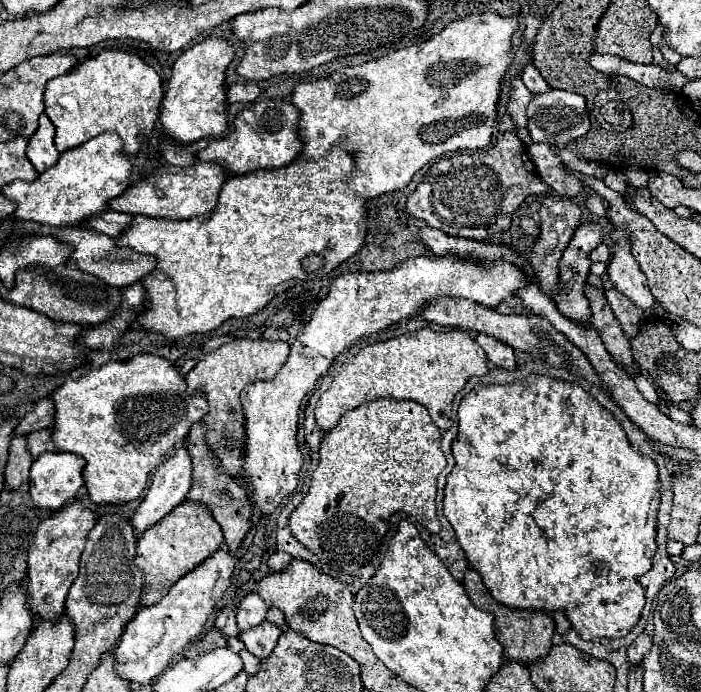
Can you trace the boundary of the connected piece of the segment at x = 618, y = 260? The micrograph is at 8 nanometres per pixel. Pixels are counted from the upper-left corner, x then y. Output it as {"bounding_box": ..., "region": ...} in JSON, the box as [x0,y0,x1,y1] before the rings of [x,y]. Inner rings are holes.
{"bounding_box":[608,228,660,318],"region":[[[614,228],[610,232],[610,238],[616,242],[614,256],[608,264],[608,276],[612,284],[616,286],[618,292],[628,296],[636,306],[640,306],[646,318],[660,318],[654,308],[656,300],[646,286],[646,276],[630,252],[630,242],[626,238],[626,232],[620,228]]]}

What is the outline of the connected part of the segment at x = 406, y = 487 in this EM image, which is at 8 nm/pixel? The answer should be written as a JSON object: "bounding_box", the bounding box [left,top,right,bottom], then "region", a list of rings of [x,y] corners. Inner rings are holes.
{"bounding_box":[290,398,446,574],"region":[[[392,398],[366,402],[348,416],[344,414],[330,436],[332,442],[338,442],[338,466],[326,466],[326,470],[318,466],[306,498],[290,514],[294,538],[318,554],[320,562],[334,562],[330,568],[342,574],[358,574],[384,544],[384,516],[404,514],[412,524],[422,524],[418,532],[426,544],[440,532],[434,500],[436,478],[444,470],[446,458],[440,450],[440,430],[424,406]]]}

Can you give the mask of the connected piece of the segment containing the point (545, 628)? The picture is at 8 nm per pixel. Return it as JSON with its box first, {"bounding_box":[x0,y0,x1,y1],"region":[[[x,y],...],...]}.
{"bounding_box":[464,568,554,662],"region":[[[468,568],[464,576],[464,588],[470,596],[470,600],[478,606],[488,610],[494,616],[494,632],[498,642],[504,646],[504,658],[516,660],[516,662],[532,662],[542,658],[542,654],[548,654],[552,648],[552,636],[554,636],[554,620],[552,614],[544,610],[520,610],[520,608],[508,608],[492,598],[488,588],[484,586],[480,574],[474,568]]]}

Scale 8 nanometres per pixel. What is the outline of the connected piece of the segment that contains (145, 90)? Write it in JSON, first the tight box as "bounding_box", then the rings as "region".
{"bounding_box":[44,50,162,156],"region":[[[104,50],[46,84],[44,112],[56,126],[58,152],[76,148],[102,132],[116,132],[124,142],[124,154],[136,156],[140,150],[138,134],[146,128],[152,130],[162,96],[160,76],[142,58],[122,50]]]}

